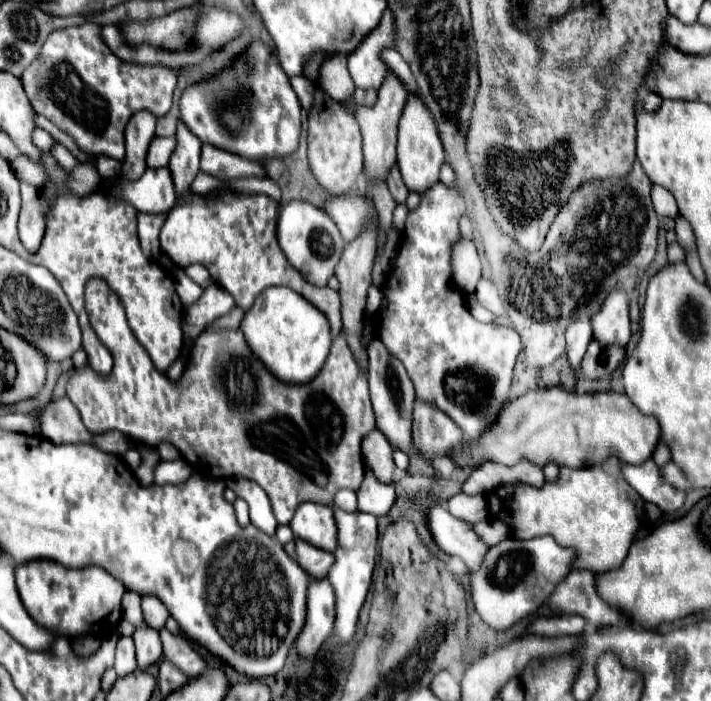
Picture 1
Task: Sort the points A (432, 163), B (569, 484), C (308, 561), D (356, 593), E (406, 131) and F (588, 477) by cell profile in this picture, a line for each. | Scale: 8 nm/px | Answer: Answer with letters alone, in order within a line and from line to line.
A E
B F
C
D

